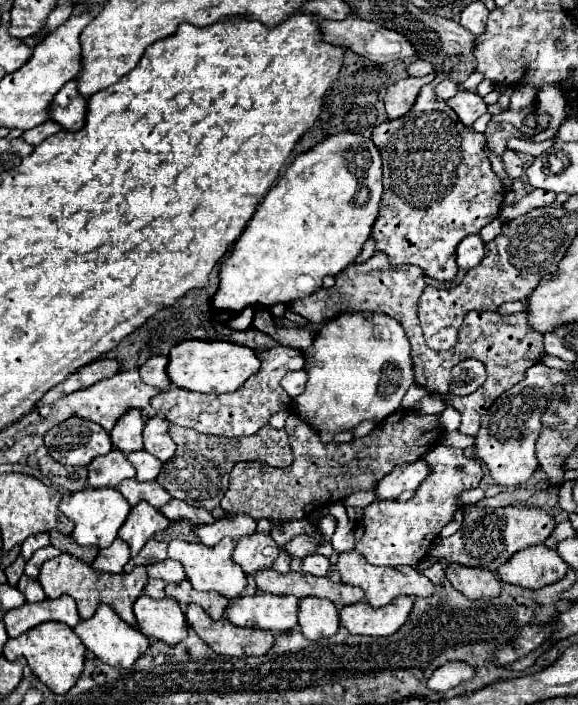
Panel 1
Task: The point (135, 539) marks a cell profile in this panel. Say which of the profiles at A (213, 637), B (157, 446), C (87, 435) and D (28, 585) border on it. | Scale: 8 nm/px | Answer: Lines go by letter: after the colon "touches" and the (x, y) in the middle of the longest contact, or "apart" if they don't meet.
A: apart
B: apart
C: apart
D: apart

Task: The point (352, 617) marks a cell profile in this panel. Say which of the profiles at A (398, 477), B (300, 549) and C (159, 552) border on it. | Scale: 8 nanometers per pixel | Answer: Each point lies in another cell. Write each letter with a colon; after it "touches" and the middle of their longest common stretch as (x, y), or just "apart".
A: apart
B: apart
C: apart

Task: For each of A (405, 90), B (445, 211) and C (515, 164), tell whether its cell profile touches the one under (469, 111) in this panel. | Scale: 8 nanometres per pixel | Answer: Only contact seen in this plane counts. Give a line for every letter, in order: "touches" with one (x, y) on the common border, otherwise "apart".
A: apart
B: touches (456, 114)
C: apart

